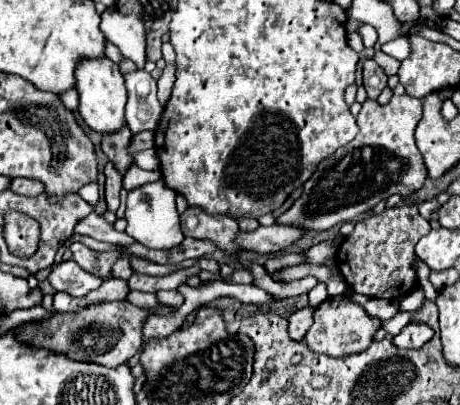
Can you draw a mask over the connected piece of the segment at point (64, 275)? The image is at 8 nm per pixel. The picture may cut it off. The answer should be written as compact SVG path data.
M73 260L69 262L61 262L57 264L51 274L49 274L49 284L57 290L57 292L65 292L73 298L83 298L87 296L91 290L99 288L103 284L101 278L81 270Z

